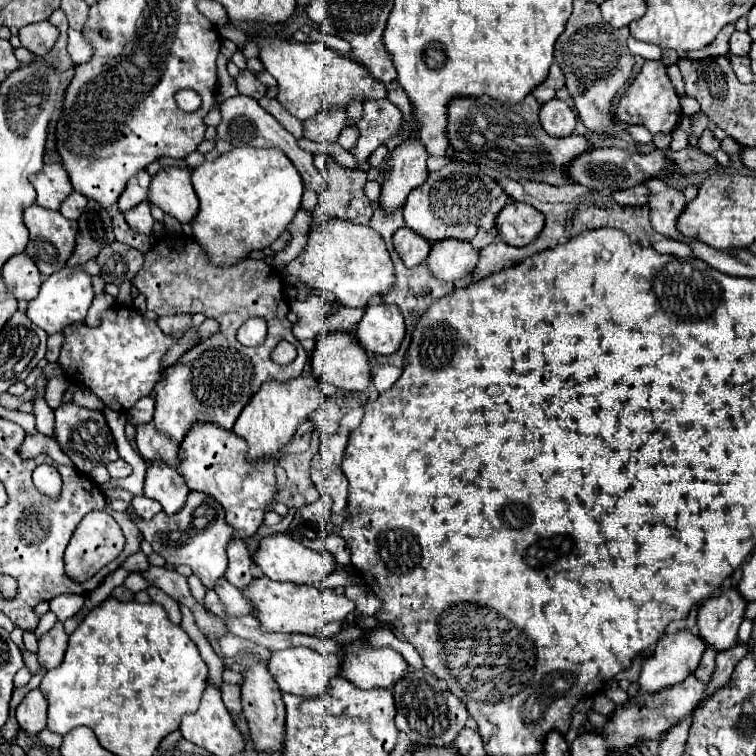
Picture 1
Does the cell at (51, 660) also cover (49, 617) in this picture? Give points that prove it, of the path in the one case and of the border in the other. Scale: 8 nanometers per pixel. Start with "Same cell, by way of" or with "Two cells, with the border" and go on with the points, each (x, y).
Two cells, with the border (38, 640), (40, 640), (42, 634), (52, 630), (58, 620)

